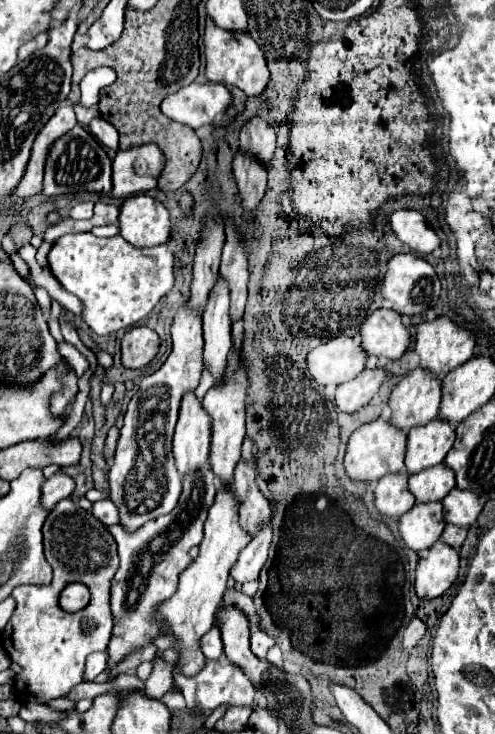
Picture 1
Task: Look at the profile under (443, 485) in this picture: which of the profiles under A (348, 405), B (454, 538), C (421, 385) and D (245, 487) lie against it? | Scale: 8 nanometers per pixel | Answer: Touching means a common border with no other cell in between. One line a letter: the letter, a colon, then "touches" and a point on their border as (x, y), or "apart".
A: apart
B: apart
C: apart
D: apart

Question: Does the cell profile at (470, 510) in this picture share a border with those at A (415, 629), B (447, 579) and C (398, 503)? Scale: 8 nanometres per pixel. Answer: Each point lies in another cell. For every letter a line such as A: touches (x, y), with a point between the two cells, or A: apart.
A: apart
B: apart
C: apart

